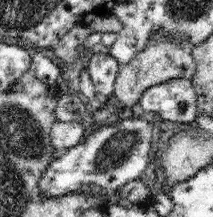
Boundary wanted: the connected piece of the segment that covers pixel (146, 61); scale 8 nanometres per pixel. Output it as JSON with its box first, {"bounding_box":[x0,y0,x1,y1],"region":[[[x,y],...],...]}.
{"bounding_box":[113,33,196,108],"region":[[[158,33],[158,35],[154,35],[152,43],[148,43],[146,51],[136,55],[130,63],[119,66],[113,95],[120,100],[122,107],[130,108],[142,98],[144,91],[149,87],[176,78],[191,80],[194,73],[196,73],[196,62],[193,61],[191,50],[171,41],[167,37],[167,33]]]}

